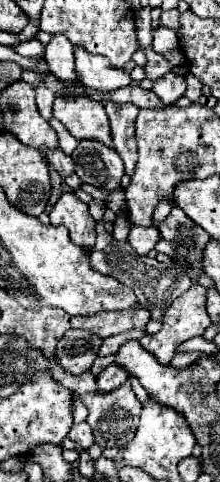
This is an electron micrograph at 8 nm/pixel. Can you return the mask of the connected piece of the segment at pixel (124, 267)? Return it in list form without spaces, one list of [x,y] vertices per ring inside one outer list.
[[[114,239],[106,249],[92,251],[90,253],[90,265],[98,273],[110,275],[110,277],[118,279],[120,283],[128,285],[136,293],[138,303],[152,313],[154,321],[162,321],[162,315],[168,309],[168,305],[192,285],[190,277],[186,275],[186,271],[182,267],[172,265],[172,263],[158,263],[156,259],[150,259],[146,255],[138,255],[128,241],[116,241]]]

